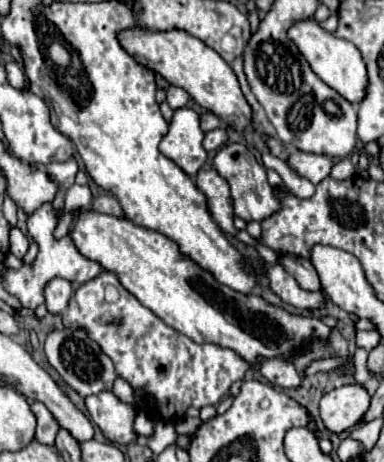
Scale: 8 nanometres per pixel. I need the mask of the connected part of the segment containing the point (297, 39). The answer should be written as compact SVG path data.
M314 19L298 21L296 25L292 25L288 31L288 37L296 43L300 53L306 57L312 71L326 85L330 85L334 91L338 91L346 101L360 103L366 97L366 93L368 93L368 69L366 69L366 63L364 63L360 51L352 43L338 39L336 35L324 31L318 25L318 21L314 21Z

